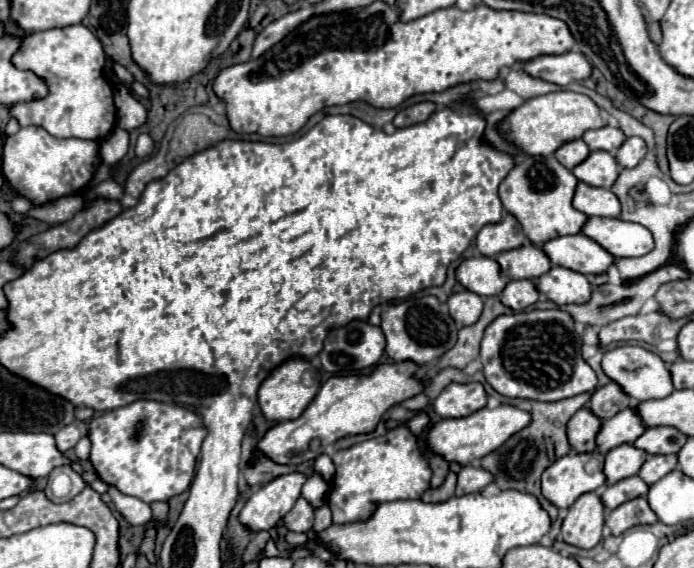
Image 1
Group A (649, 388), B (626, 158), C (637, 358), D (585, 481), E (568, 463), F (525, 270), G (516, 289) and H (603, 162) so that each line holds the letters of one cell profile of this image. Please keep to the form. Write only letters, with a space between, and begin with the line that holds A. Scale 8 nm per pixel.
A C
B
D E
F
G
H

